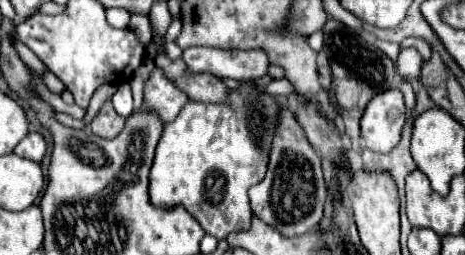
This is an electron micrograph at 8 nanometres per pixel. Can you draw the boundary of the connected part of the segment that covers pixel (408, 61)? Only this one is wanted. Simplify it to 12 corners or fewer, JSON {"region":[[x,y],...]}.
{"region":[[413,47],[401,49],[401,77],[420,75],[423,59]]}

